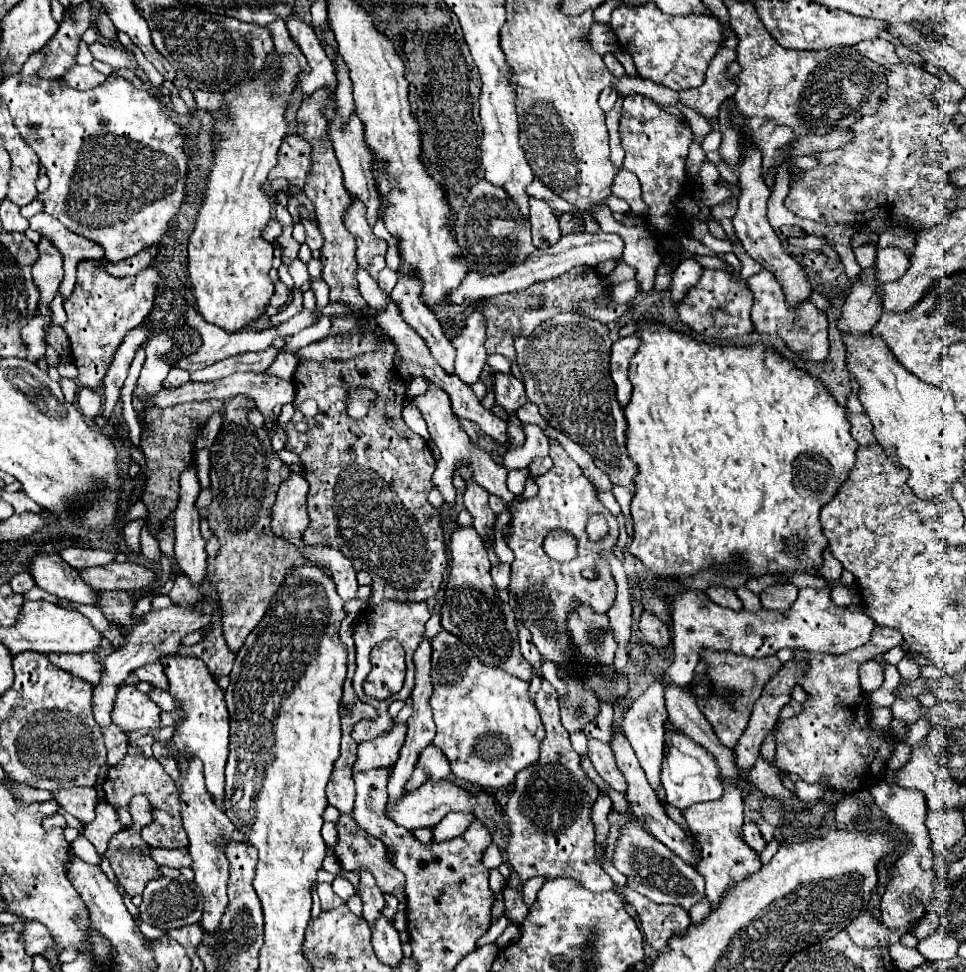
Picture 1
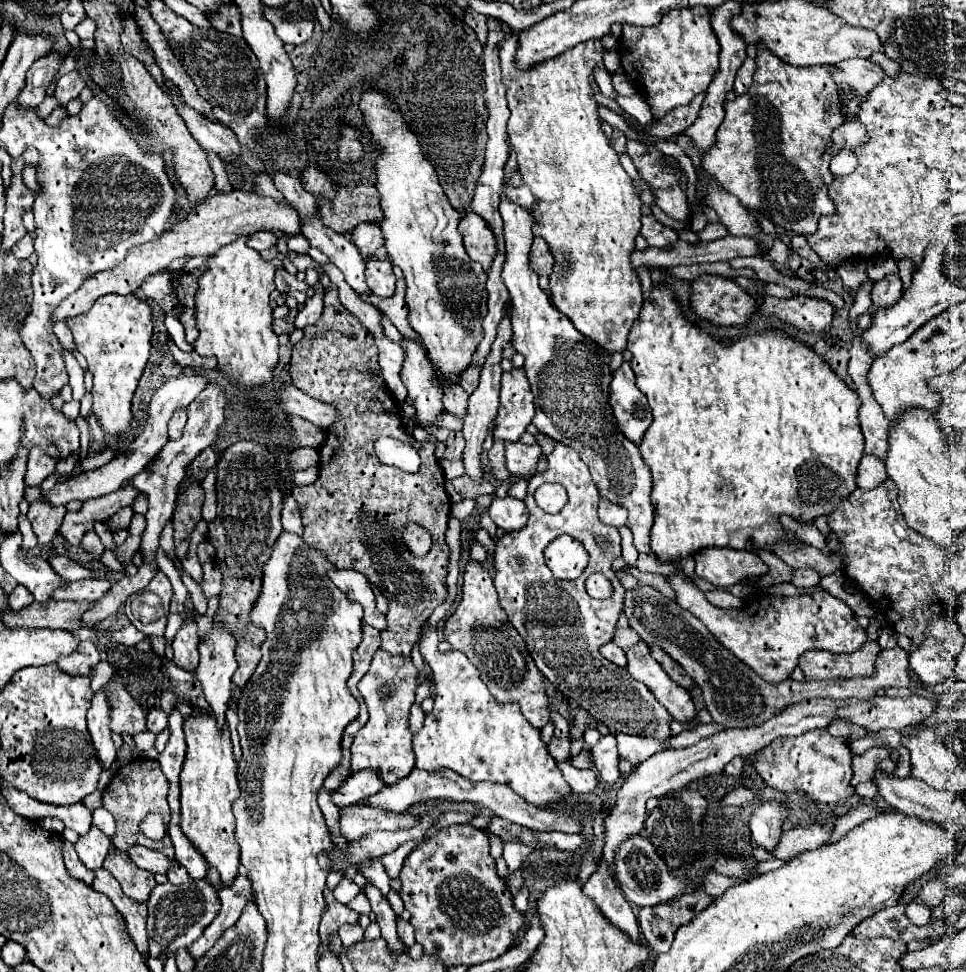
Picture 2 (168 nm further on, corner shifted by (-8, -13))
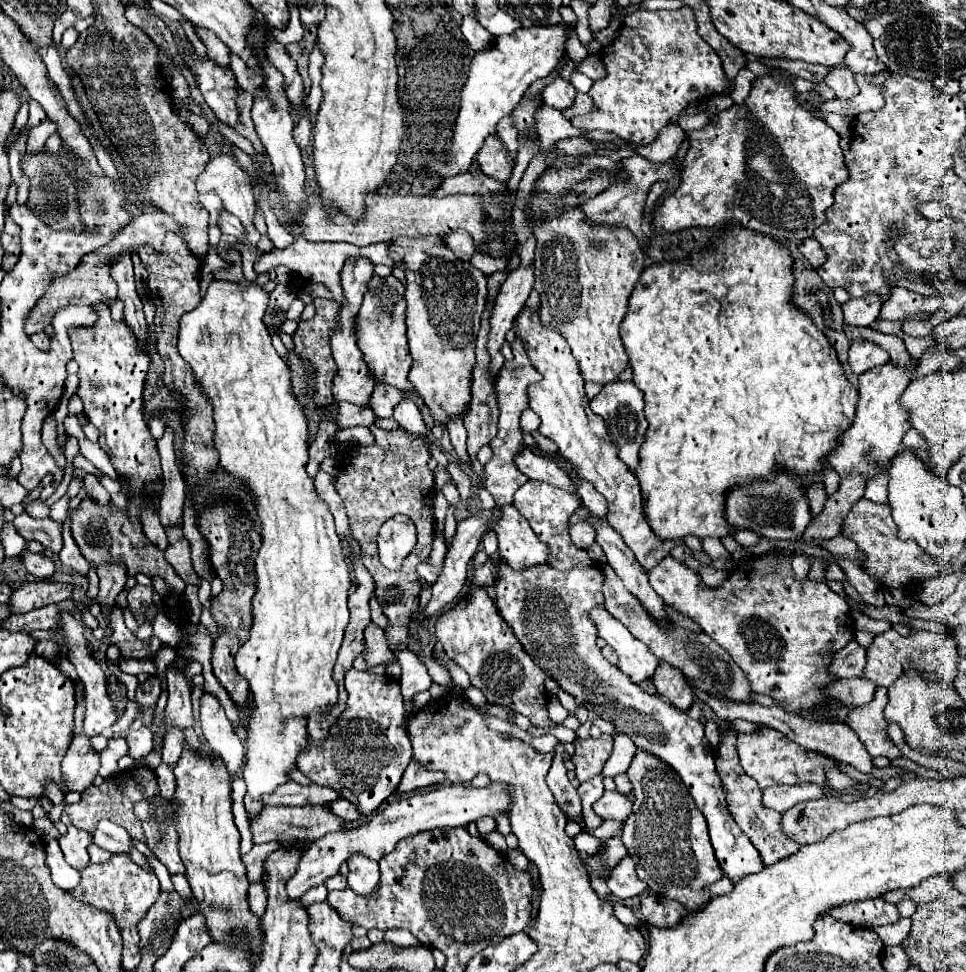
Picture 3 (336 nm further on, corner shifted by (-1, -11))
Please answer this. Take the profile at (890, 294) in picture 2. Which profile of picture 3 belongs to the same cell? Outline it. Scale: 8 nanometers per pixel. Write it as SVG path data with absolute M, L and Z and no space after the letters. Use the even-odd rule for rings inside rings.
M863 295L859 299L849 299L847 303L843 303L845 323L869 327L879 317L881 305L881 295Z

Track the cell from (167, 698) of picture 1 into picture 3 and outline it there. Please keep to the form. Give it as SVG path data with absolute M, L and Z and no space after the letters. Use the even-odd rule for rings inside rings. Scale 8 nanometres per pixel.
M143 725L137 731L129 731L125 739L129 743L129 755L135 761L147 757L147 753L153 749L153 733L151 733L151 729L147 725Z

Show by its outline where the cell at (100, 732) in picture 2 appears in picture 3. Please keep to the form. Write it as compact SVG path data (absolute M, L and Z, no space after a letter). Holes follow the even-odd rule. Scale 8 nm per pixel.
M85 733L75 735L61 763L65 781L67 781L67 791L87 789L97 777L99 767L101 767L101 759L91 745L91 737Z

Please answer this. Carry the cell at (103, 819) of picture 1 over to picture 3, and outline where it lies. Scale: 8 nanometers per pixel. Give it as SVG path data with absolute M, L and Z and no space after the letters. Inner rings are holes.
M69 827L69 831L59 839L59 845L63 849L63 855L65 855L65 861L75 867L75 869L85 869L89 865L89 853L87 853L87 847L93 843L93 837L91 833L87 831L81 831L77 827Z

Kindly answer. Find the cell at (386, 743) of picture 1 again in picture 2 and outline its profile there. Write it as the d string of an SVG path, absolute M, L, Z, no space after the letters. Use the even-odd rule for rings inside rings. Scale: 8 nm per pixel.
M364 769L364 771L360 771L360 773L348 775L348 777L340 783L340 787L330 793L330 797L332 797L332 803L334 803L334 805L344 807L344 805L356 803L356 801L360 801L360 799L366 799L366 797L370 797L372 793L378 793L382 787L384 787L384 783L380 781L380 777L376 777L376 773Z

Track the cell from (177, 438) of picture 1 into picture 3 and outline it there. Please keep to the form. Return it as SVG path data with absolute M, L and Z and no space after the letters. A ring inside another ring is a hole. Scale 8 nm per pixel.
M183 525L177 527L167 527L167 535L169 535L169 549L165 551L165 559L171 561L173 569L183 577L185 583L193 583L199 585L199 579L193 571L193 563L191 563L191 549L189 549L189 541L183 535Z

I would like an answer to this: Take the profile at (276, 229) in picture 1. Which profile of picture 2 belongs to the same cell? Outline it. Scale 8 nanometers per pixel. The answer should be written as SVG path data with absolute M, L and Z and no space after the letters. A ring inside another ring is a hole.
M258 231L258 233L248 237L248 247L256 249L256 251L264 251L264 249L270 249L274 245L276 245L276 235L268 233L268 231Z

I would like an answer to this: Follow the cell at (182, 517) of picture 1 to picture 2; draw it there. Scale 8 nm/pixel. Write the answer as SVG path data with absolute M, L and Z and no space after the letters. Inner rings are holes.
M212 627L208 637L200 643L200 665L196 667L196 677L202 683L204 697L212 709L212 717L216 719L218 729L226 725L226 709L228 709L230 693L232 693L232 675L236 671L234 645L236 645L236 639L228 631L222 631L220 627Z

